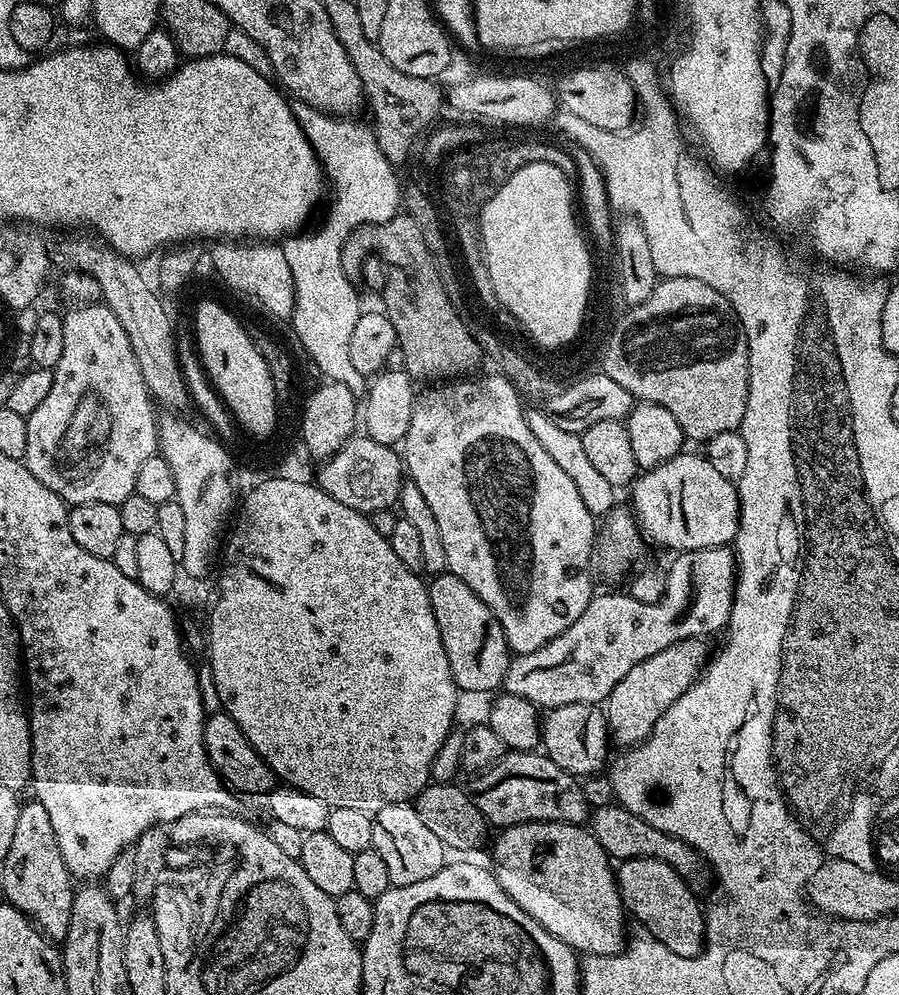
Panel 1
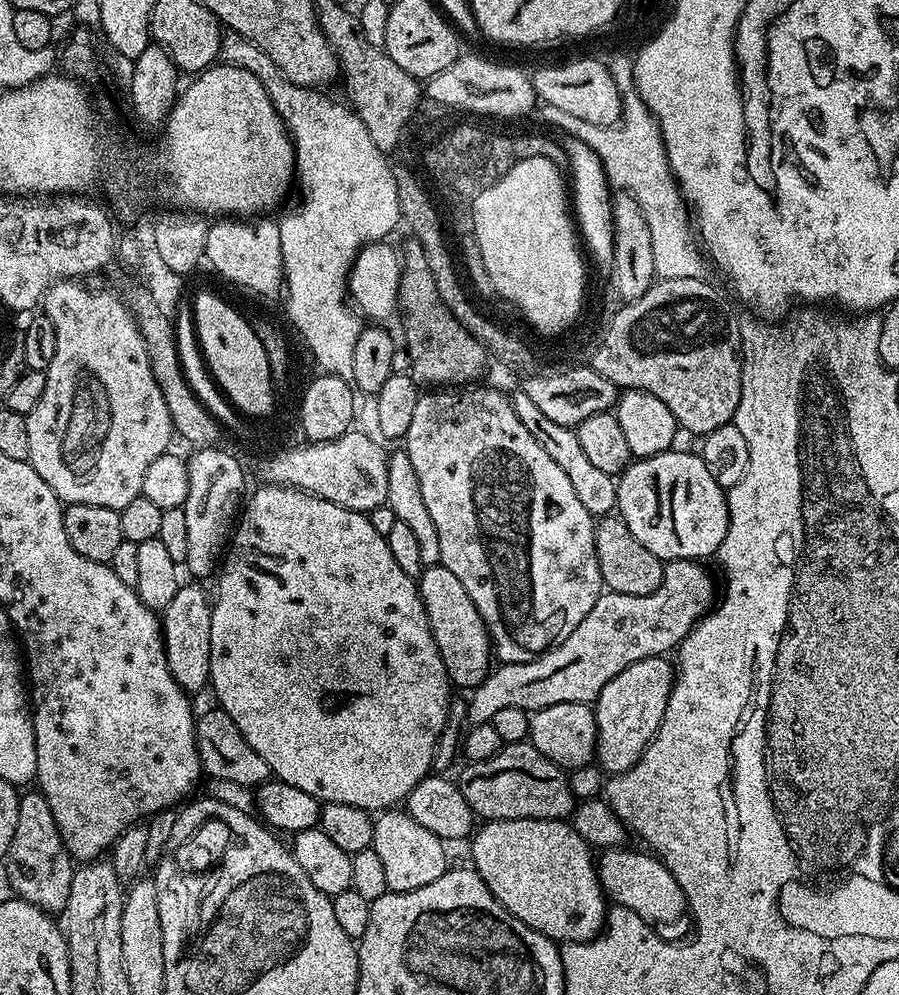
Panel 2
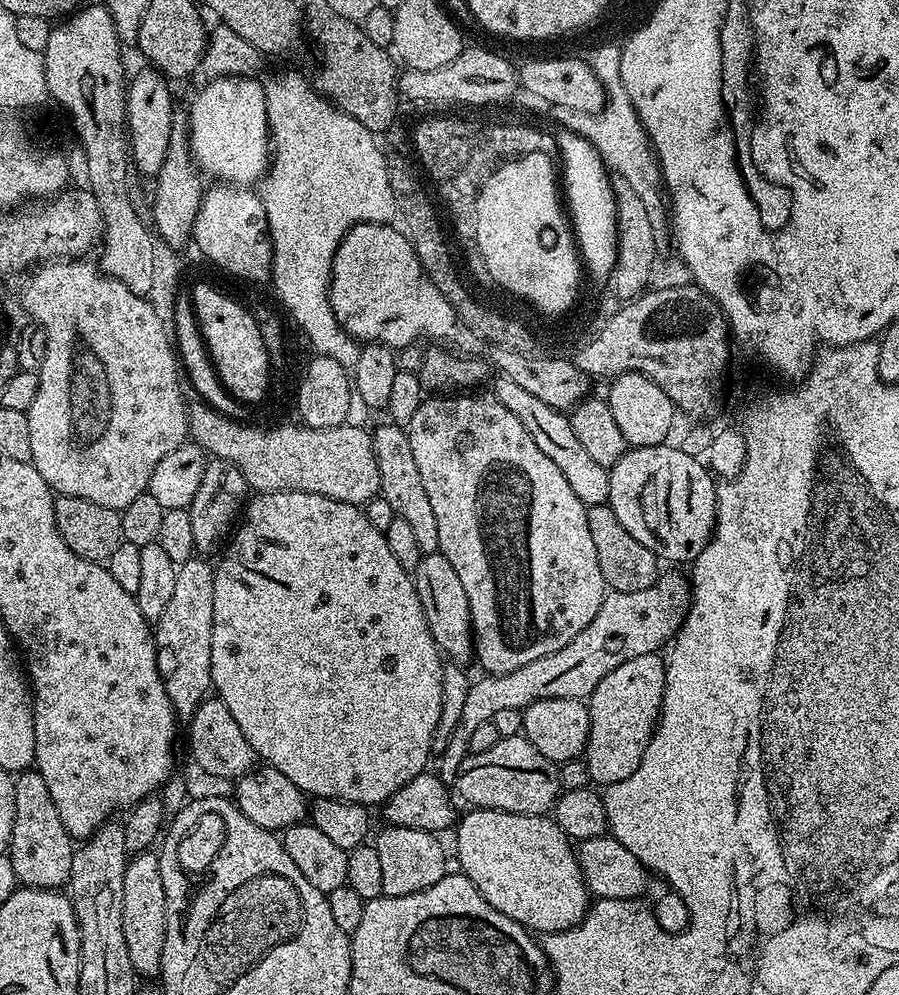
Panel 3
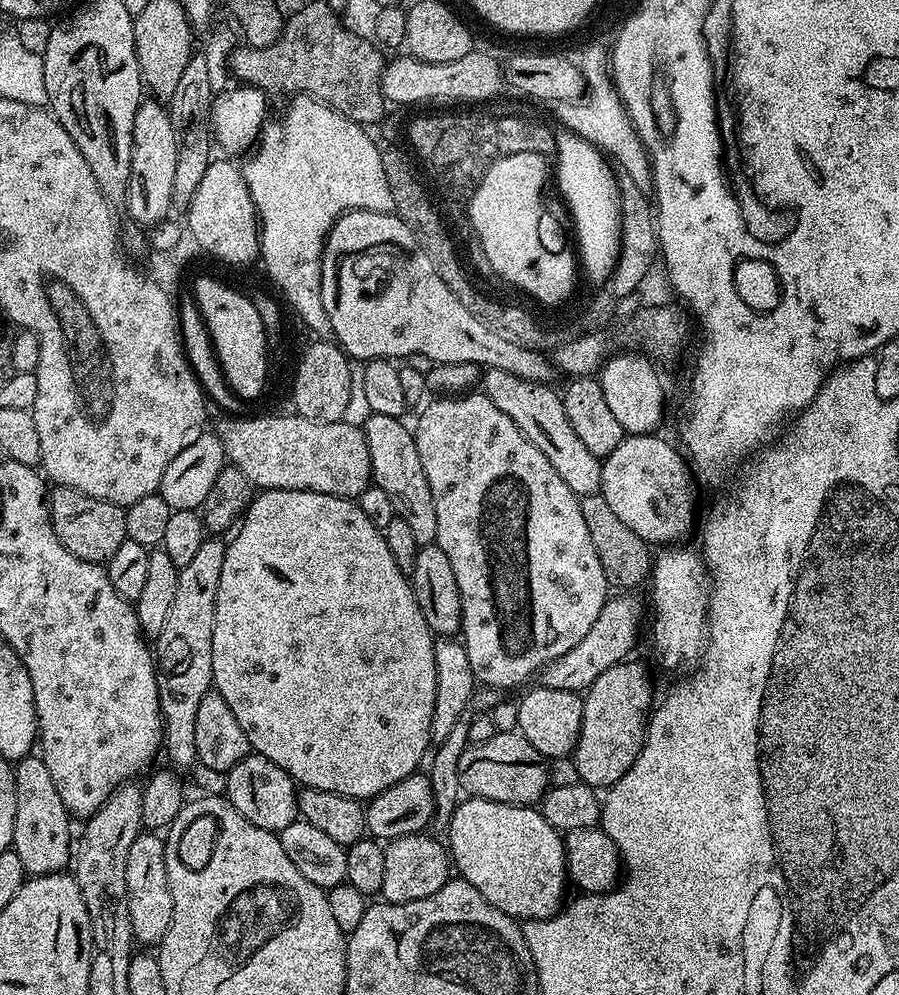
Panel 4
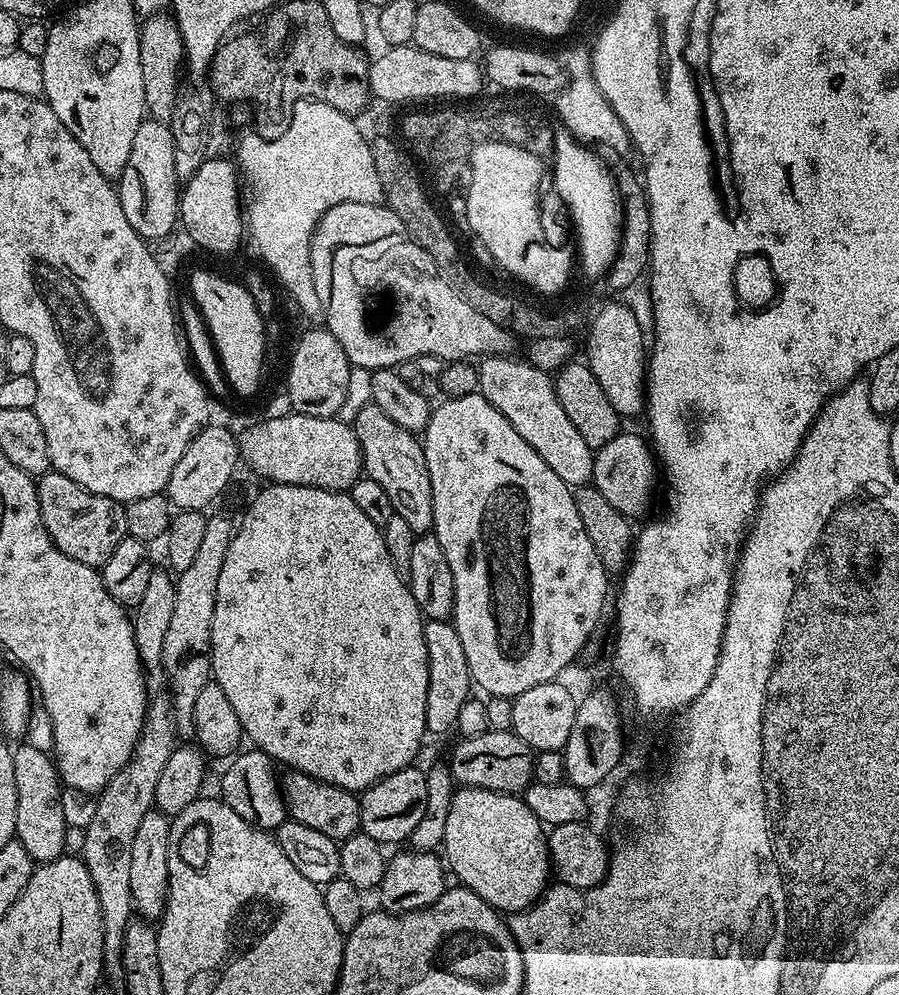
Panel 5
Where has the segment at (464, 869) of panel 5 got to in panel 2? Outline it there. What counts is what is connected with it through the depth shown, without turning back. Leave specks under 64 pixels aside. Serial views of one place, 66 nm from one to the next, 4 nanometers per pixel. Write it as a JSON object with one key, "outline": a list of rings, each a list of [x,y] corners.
{"outline":[[[489,820],[481,823],[479,827],[475,829],[474,835],[470,840],[470,845],[471,844],[471,867],[487,882],[489,890],[494,894],[494,898],[498,898],[498,902],[502,907],[510,910],[510,914],[514,914],[522,922],[526,922],[526,926],[538,930],[543,936],[548,936],[557,942],[582,944],[600,935],[606,919],[604,887],[601,886],[600,879],[596,873],[597,861],[594,859],[593,849],[589,847],[587,841],[576,833],[571,823],[565,822],[564,820]]]}

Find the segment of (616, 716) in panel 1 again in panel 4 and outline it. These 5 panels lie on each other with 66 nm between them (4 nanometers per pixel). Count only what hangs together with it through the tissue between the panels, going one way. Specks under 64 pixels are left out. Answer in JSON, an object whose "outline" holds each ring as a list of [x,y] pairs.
{"outline":[[[625,662],[610,666],[610,670],[598,674],[598,678],[594,678],[594,682],[583,693],[584,705],[582,706],[580,737],[571,757],[580,775],[580,782],[588,784],[595,790],[607,790],[614,782],[618,782],[618,778],[622,778],[622,774],[626,774],[626,770],[634,766],[640,753],[640,747],[644,745],[646,725],[654,708],[652,680],[642,665],[632,663]]]}

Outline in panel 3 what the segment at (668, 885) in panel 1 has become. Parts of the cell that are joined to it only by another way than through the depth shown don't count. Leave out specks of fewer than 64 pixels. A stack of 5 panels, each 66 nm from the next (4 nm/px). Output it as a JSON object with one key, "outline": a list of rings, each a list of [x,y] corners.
{"outline":[[[611,834],[579,841],[576,857],[584,875],[584,884],[593,897],[602,900],[640,900],[648,891],[652,891],[652,896],[656,899],[654,915],[660,928],[667,932],[683,932],[687,928],[686,902],[682,902],[677,892],[669,890],[659,879],[654,878],[653,873],[642,862],[638,862],[638,858],[634,858],[634,854],[630,854],[630,850],[626,850],[626,846],[622,846],[622,842],[615,840]]]}

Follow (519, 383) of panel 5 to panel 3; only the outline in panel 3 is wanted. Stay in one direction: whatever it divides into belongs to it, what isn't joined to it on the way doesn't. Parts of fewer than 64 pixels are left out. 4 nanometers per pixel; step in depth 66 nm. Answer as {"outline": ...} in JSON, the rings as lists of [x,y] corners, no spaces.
{"outline":[[[503,378],[497,379],[494,395],[518,422],[522,422],[522,427],[526,429],[526,434],[534,438],[534,443],[538,445],[538,450],[562,470],[562,478],[574,490],[576,497],[584,503],[585,508],[598,506],[608,502],[610,494],[610,478],[608,477],[609,469],[598,466],[598,462],[593,462],[589,452],[580,445],[578,438],[574,434],[574,426],[570,426],[568,416],[560,412],[554,406],[546,406],[539,398],[534,398],[534,394],[529,394],[525,388],[518,386],[515,382],[510,382]]]}

